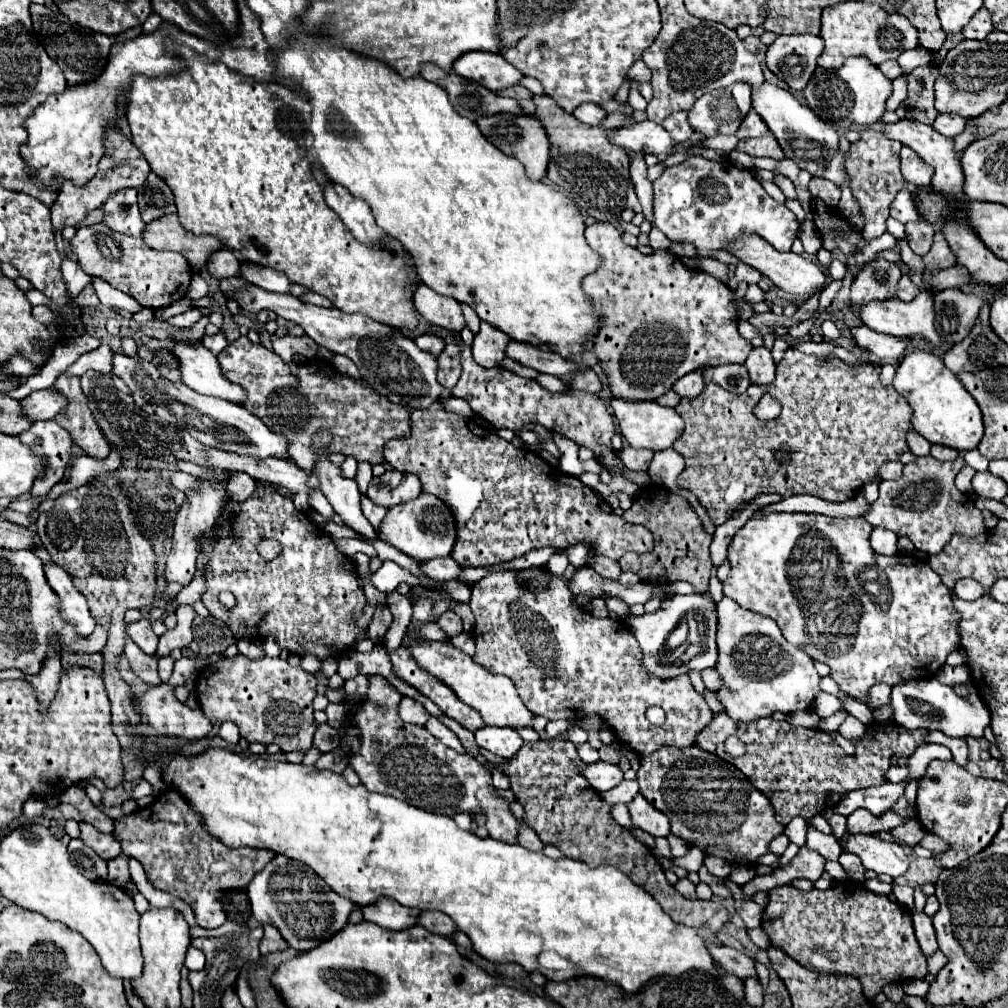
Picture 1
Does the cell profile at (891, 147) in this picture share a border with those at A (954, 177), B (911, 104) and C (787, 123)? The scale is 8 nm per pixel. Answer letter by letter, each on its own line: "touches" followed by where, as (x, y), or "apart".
A: touches (891, 139)
B: apart
C: touches (847, 175)

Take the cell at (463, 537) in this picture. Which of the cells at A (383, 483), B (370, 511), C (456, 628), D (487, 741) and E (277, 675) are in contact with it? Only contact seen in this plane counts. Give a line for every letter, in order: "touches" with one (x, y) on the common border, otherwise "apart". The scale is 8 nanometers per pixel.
A: touches (413, 474)
B: apart
C: apart
D: apart
E: apart

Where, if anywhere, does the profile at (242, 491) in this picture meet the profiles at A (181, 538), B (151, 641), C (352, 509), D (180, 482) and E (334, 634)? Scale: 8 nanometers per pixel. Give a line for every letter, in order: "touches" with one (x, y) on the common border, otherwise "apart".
A: touches (226, 493)
B: apart
C: apart
D: apart
E: touches (246, 498)

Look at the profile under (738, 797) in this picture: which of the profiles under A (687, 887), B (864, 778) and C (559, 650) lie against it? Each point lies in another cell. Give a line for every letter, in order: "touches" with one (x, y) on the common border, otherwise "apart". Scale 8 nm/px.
A: apart
B: touches (747, 778)
C: touches (668, 745)

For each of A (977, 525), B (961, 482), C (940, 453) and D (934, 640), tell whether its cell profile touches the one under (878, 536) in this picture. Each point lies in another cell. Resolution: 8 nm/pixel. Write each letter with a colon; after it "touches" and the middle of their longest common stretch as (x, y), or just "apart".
A: touches (887, 529)
B: apart
C: apart
D: touches (874, 549)

